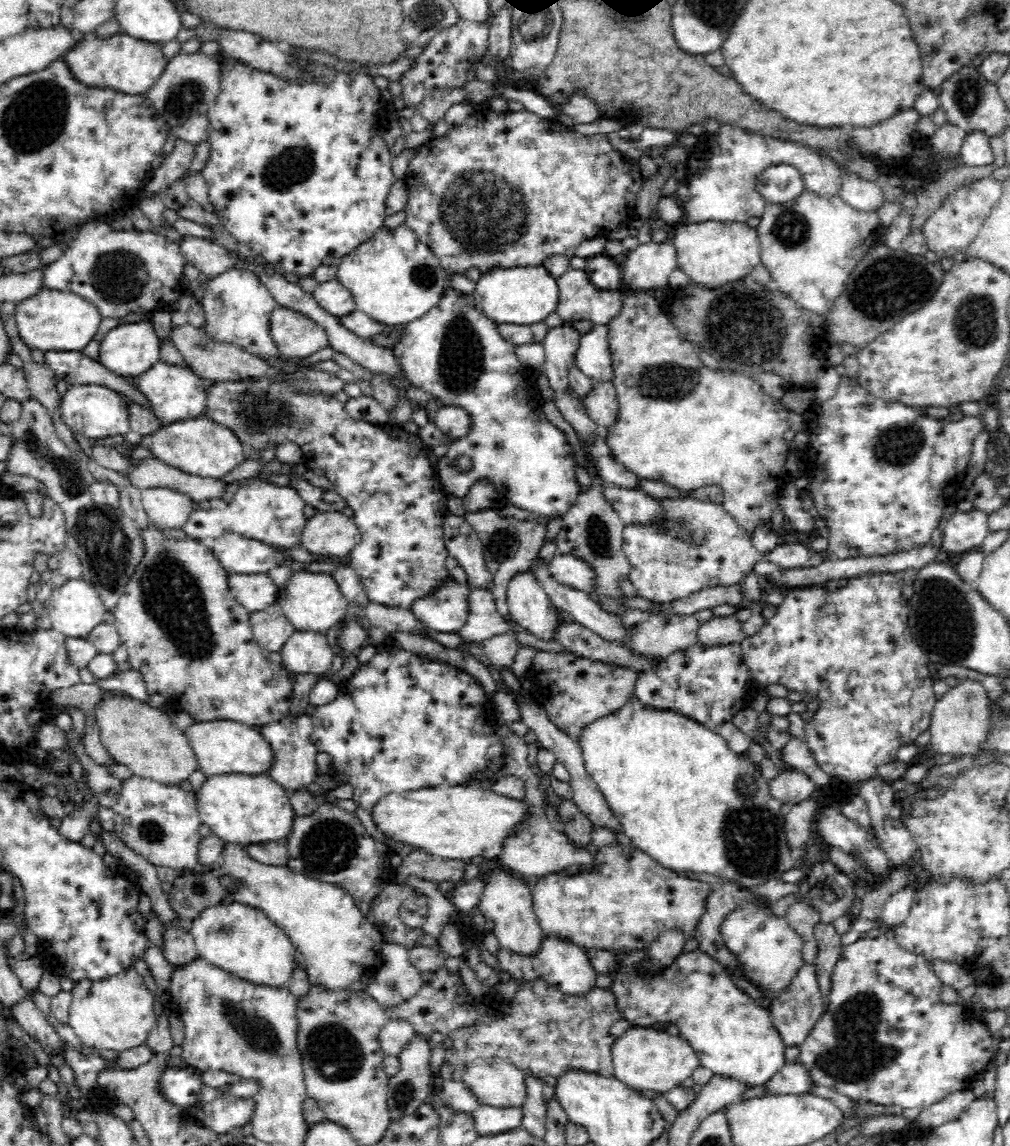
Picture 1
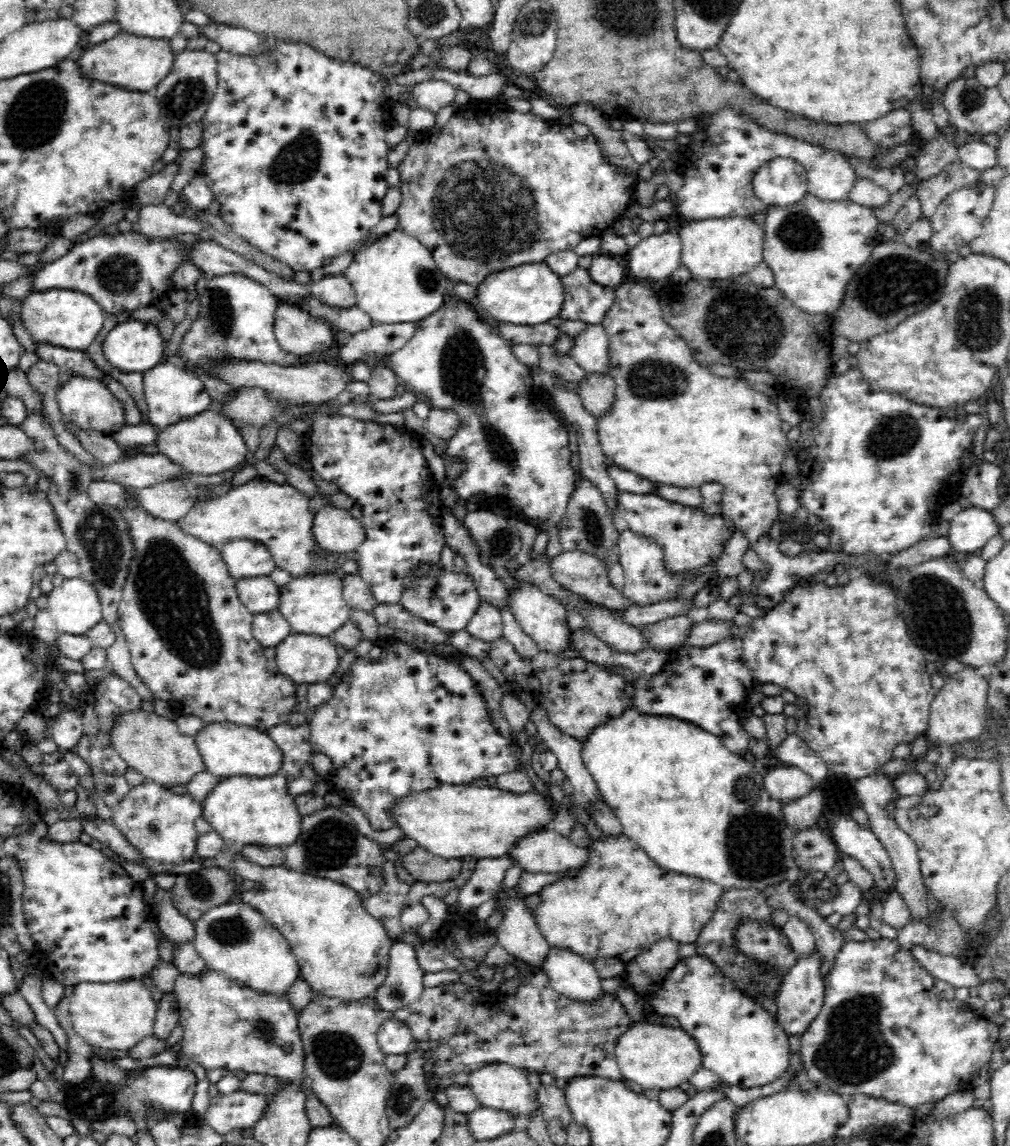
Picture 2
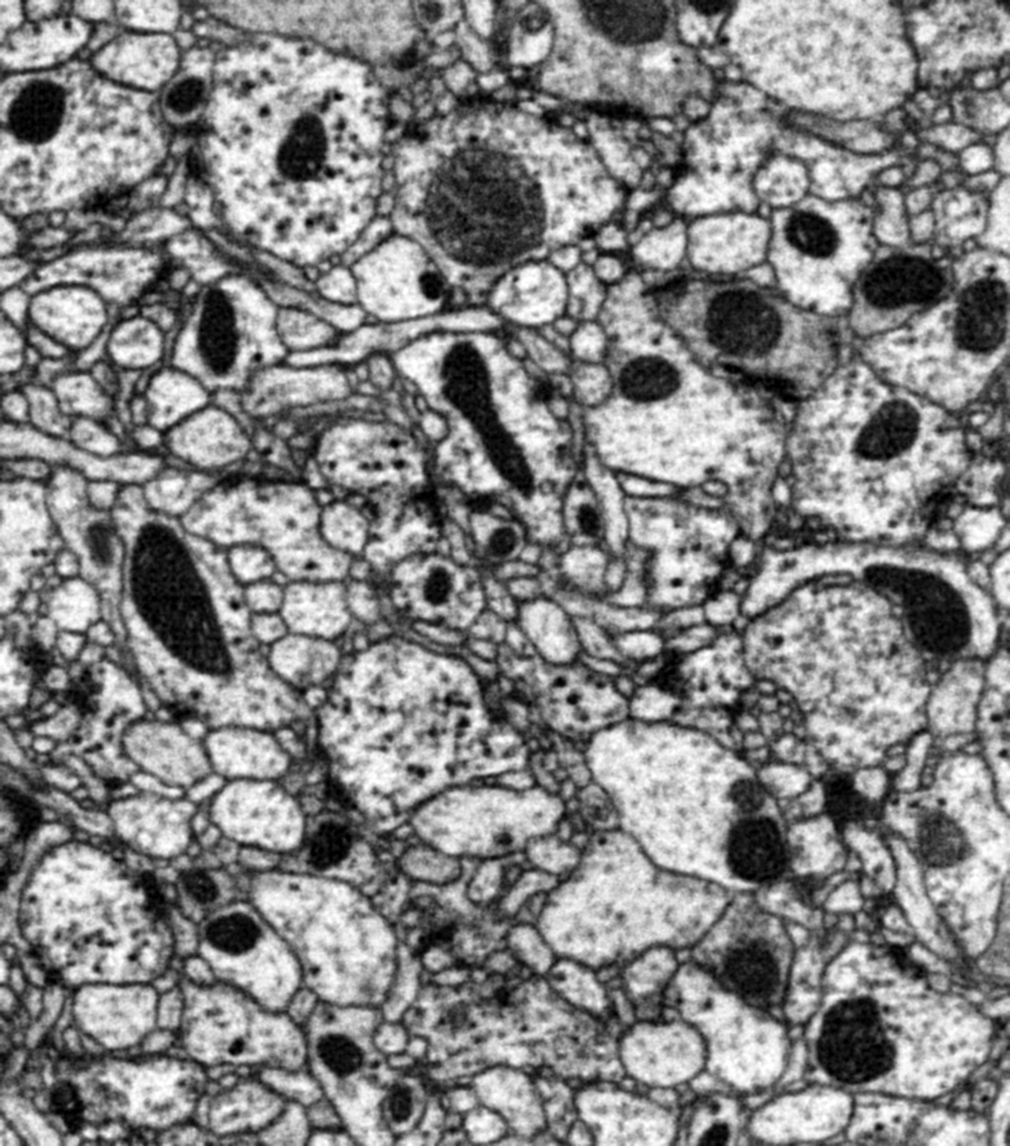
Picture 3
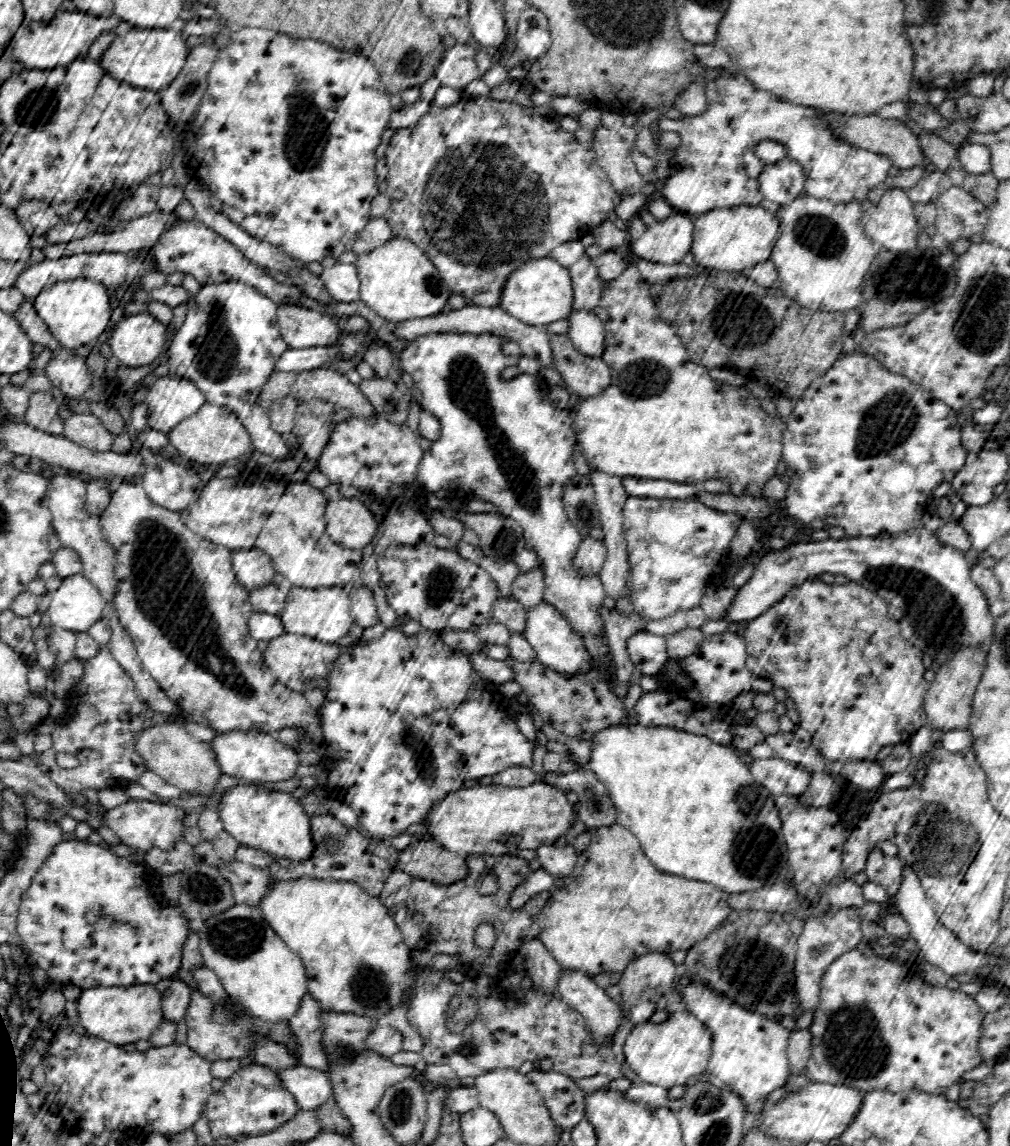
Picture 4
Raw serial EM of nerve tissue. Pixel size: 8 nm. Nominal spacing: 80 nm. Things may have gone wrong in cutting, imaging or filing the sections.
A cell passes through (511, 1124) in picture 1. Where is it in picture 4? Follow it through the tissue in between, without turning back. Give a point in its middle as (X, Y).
(481, 1129)

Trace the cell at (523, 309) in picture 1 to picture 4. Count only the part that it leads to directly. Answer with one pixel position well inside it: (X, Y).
(539, 293)

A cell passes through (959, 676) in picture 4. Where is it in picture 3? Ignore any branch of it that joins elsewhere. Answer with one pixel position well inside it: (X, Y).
(952, 709)

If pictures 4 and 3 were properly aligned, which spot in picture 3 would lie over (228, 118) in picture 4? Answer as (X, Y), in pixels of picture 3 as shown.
(228, 118)

